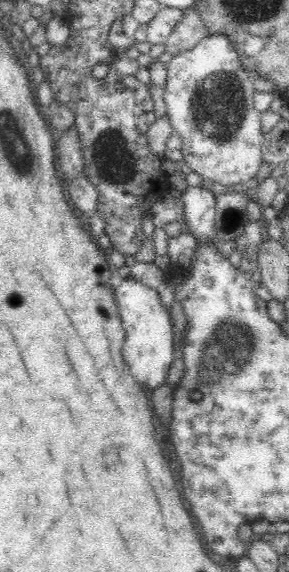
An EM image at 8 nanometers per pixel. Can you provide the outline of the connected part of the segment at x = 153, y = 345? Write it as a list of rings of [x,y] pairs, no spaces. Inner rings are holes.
[[[129,276],[113,289],[113,298],[117,312],[125,330],[125,341],[121,349],[123,359],[129,367],[130,374],[137,382],[149,389],[155,389],[165,383],[169,365],[173,361],[173,327],[167,309],[161,304],[159,292],[139,280]]]

